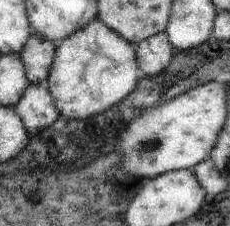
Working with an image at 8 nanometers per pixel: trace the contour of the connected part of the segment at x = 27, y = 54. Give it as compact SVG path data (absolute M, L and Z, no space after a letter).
M32 33L32 39L20 53L24 59L24 65L28 69L28 79L32 81L32 85L40 85L50 79L52 65L56 63L56 51L58 51L58 47L54 41Z

